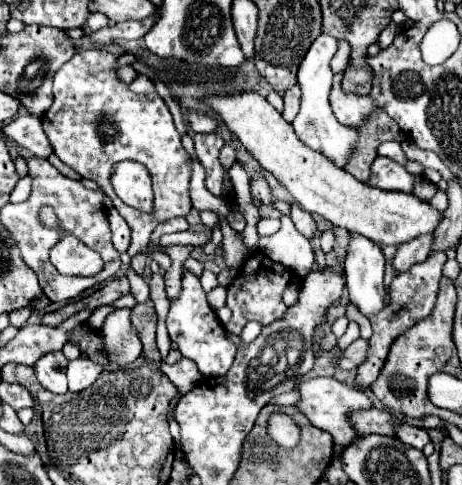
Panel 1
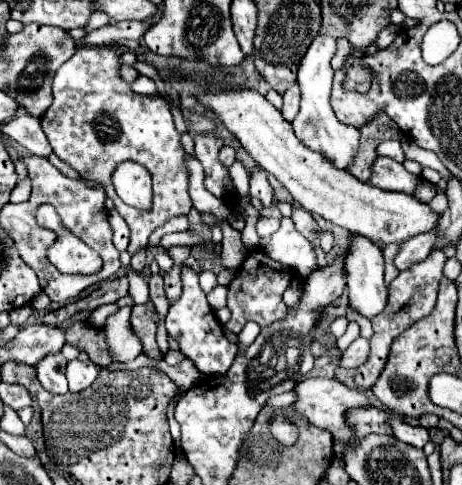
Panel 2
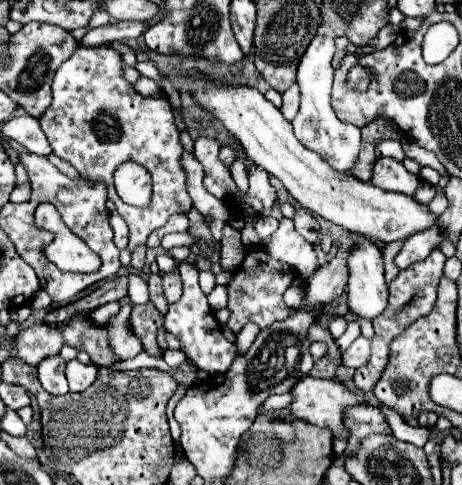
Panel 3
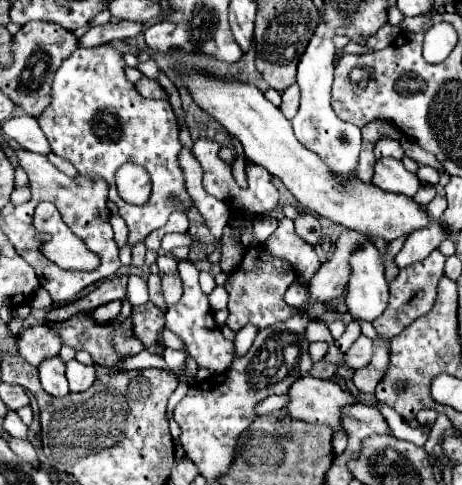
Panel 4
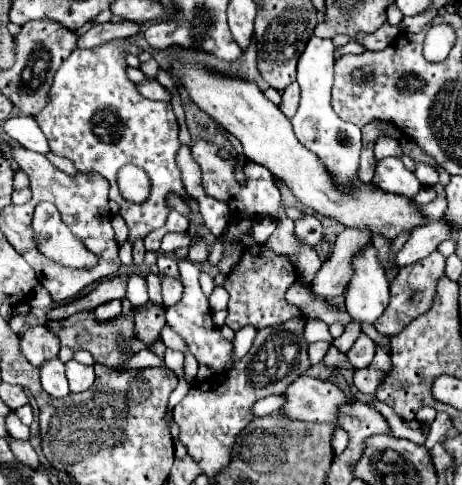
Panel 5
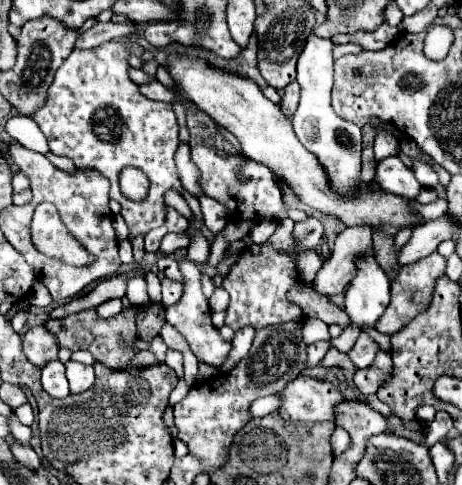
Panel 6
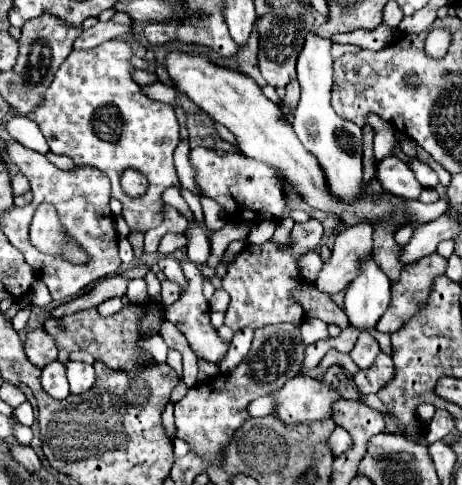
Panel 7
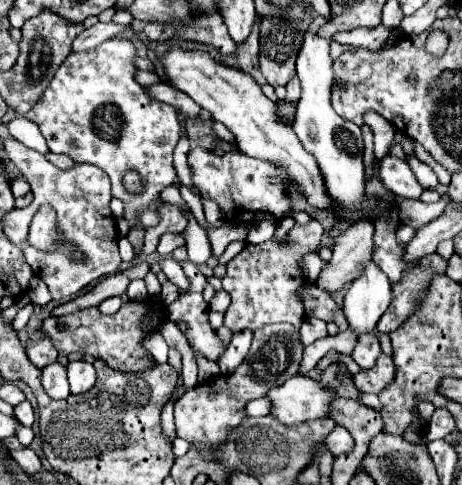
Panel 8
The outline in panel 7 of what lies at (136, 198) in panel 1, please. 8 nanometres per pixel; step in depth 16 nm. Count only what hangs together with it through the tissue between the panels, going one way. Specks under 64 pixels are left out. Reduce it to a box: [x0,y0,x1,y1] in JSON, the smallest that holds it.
[122,170,146,196]

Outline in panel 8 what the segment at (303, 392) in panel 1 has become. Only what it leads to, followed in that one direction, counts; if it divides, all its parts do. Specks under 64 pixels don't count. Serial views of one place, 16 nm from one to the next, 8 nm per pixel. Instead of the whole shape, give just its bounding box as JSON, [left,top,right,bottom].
[266,376,328,426]

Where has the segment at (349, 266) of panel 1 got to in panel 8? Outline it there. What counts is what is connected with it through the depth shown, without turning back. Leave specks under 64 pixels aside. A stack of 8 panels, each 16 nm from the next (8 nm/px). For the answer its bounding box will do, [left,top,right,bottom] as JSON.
[342,264,392,336]

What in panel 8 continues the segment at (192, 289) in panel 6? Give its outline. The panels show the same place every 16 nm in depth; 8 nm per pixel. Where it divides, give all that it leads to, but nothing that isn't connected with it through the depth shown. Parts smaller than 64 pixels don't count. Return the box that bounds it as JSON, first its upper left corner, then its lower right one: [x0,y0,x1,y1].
[168,262,224,360]

